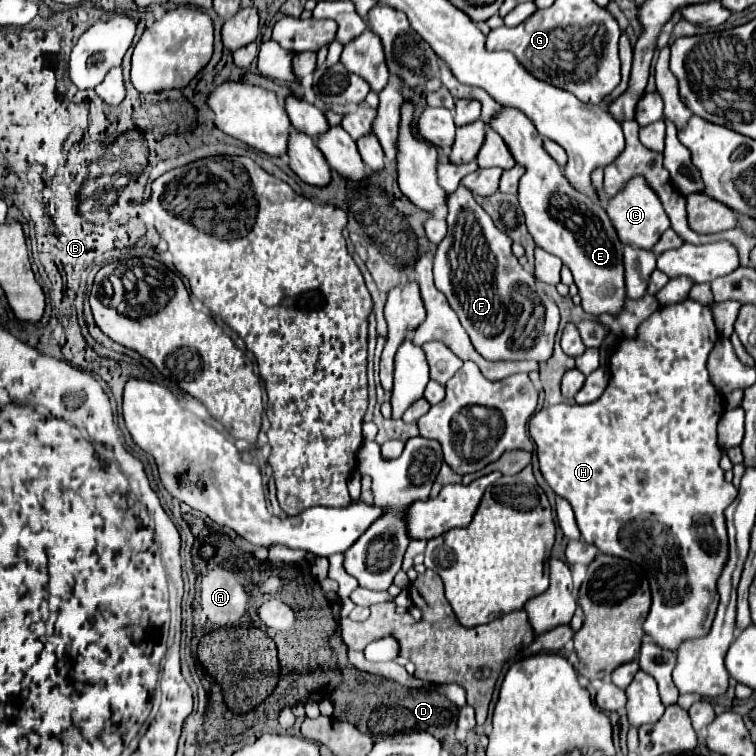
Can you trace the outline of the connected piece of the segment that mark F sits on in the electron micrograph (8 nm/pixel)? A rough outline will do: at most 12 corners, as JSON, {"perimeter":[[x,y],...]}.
{"perimeter":[[460,186],[434,282],[486,360],[552,356],[558,306],[512,346],[514,284],[534,286],[512,240]]}

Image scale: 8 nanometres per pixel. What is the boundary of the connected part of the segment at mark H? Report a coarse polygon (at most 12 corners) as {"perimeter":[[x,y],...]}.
{"perimeter":[[694,300],[530,418],[582,538],[704,636],[728,558],[718,340]]}

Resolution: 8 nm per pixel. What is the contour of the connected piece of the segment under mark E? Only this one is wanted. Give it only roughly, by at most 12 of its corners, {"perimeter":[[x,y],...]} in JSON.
{"perimeter":[[514,108],[490,122],[526,168],[536,246],[570,268],[582,308],[618,314],[622,242]]}

